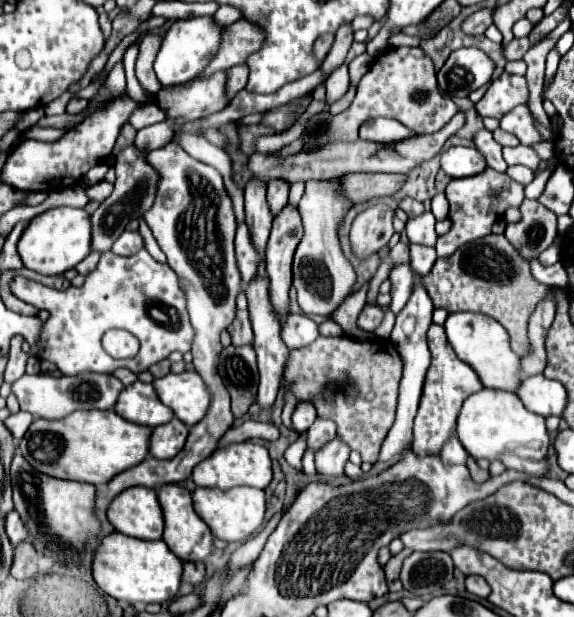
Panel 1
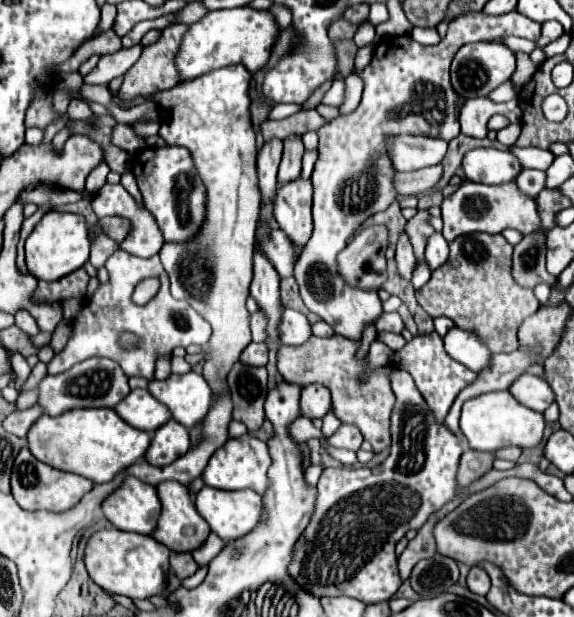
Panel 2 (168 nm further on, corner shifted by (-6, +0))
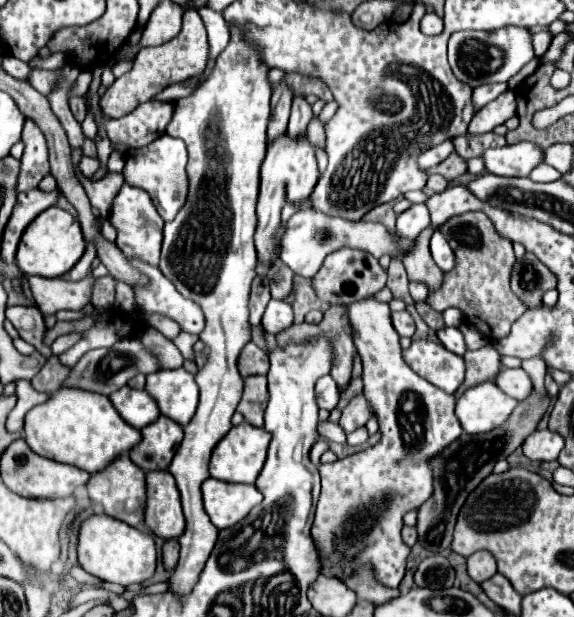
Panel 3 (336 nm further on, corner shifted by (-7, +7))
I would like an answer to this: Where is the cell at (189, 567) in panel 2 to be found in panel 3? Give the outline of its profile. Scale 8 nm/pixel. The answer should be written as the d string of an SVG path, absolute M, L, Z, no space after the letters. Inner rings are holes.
M166 540L164 546L162 546L162 564L164 564L164 568L168 572L172 572L176 568L178 556L180 556L180 544L178 544L178 540Z

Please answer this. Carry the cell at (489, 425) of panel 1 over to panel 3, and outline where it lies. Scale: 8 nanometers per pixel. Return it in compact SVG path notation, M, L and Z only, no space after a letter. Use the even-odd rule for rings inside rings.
M478 384L476 388L468 388L456 402L456 418L464 432L482 434L504 424L516 404L496 384Z

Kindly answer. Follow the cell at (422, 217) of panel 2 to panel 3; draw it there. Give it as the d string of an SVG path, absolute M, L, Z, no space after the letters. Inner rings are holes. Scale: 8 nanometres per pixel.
M426 228L416 238L414 250L410 254L406 254L402 262L406 266L406 272L408 272L408 280L410 282L422 282L422 284L428 286L430 292L434 292L436 288L442 286L444 272L434 264L434 260L430 256L430 248L428 248L430 236L432 236L432 230Z

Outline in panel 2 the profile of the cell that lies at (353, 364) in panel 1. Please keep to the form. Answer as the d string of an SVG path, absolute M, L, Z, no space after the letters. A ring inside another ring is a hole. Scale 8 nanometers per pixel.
M333 335L329 339L311 337L299 347L281 345L277 353L277 367L285 381L299 387L305 387L309 383L325 385L331 391L333 415L341 423L359 427L363 439L373 445L373 453L381 453L391 445L391 411L395 407L395 393L391 391L389 377L391 371L395 371L395 365L377 367L369 373L369 377L363 379L367 371L367 359L357 359L359 347L361 341L351 341L341 335Z

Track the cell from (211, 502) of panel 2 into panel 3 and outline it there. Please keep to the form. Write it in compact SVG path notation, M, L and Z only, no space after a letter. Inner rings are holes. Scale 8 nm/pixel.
M216 478L204 480L204 510L210 522L222 530L240 522L254 506L262 502L262 494L256 486L230 484Z

